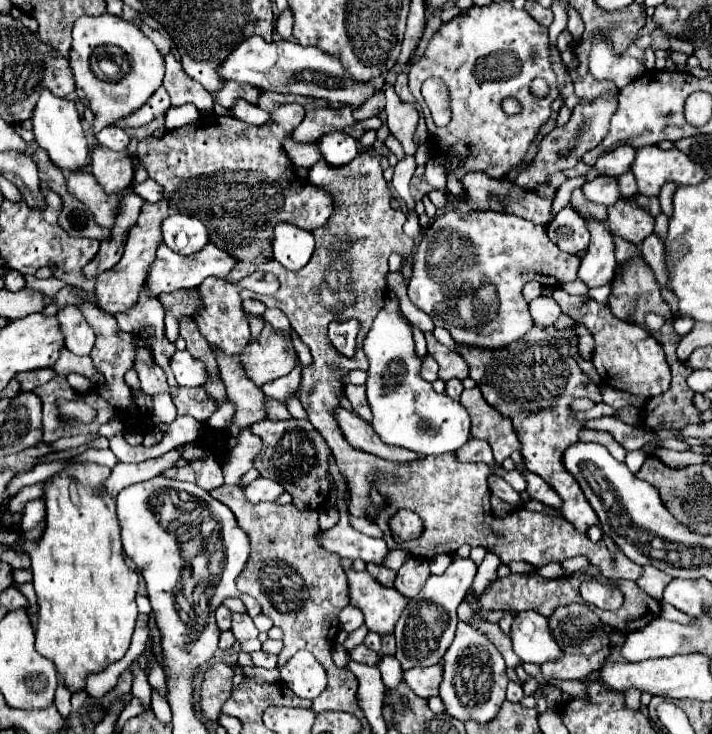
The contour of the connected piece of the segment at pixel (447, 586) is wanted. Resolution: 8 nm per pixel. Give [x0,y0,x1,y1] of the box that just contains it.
[395,554,477,670]

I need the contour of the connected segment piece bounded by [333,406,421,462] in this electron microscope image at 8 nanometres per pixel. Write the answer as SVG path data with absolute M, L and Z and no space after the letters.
M335 408L333 416L337 420L337 426L341 430L341 434L345 436L345 440L363 452L369 452L373 456L385 458L385 460L395 460L395 462L409 462L415 458L421 458L421 454L413 454L411 450L399 448L399 446L389 446L385 442L381 442L381 438L377 438L377 432L373 430L373 426L365 420L361 420L359 414L345 410L345 408Z

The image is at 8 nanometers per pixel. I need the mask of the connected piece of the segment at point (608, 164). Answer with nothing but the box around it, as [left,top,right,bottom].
[595,146,635,178]

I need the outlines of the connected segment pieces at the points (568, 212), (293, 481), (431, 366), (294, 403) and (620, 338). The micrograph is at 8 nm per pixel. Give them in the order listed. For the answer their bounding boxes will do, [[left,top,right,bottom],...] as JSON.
[[547,207,589,254],[249,420,329,510],[421,354,439,382],[286,396,308,419],[553,288,671,396]]

